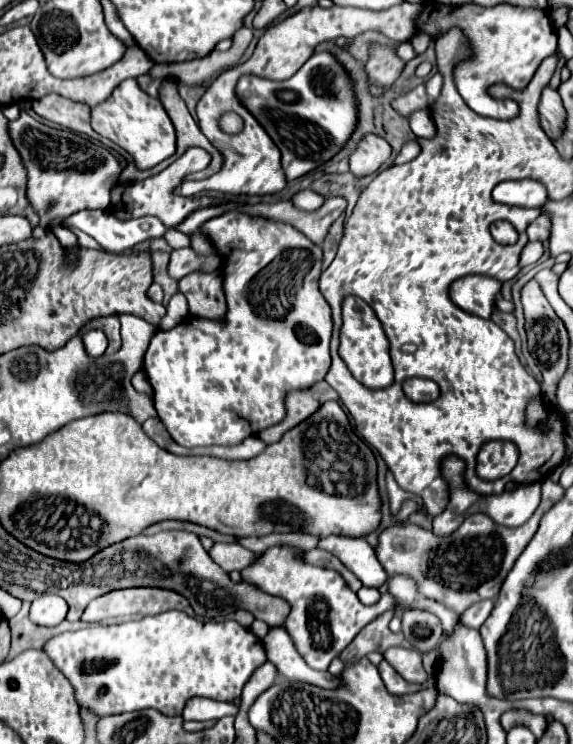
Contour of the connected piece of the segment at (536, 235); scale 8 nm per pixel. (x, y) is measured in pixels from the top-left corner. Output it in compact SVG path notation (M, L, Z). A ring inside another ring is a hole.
M547 215L537 217L529 227L527 227L527 235L529 241L547 241L549 239L549 231L551 231L551 221Z

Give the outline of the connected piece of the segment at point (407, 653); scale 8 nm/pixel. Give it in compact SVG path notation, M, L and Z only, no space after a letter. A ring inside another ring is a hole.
M391 647L383 653L383 657L401 677L405 677L405 681L423 683L427 679L427 671L421 663L421 653L417 653L415 649Z

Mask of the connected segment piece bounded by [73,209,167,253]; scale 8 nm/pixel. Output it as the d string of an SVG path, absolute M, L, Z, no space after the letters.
M105 209L101 211L79 211L73 217L73 225L83 229L89 235L95 235L95 241L105 251L123 253L129 251L139 241L155 239L167 233L165 225L157 217L141 217L141 219L119 220L111 217Z

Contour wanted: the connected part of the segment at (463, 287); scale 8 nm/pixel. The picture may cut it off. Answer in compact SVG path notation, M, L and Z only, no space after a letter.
M469 275L463 279L457 279L449 287L449 297L453 297L453 303L459 309L465 309L467 313L473 313L477 317L489 319L495 311L495 295L501 289L501 281L493 277L481 277L481 275Z

